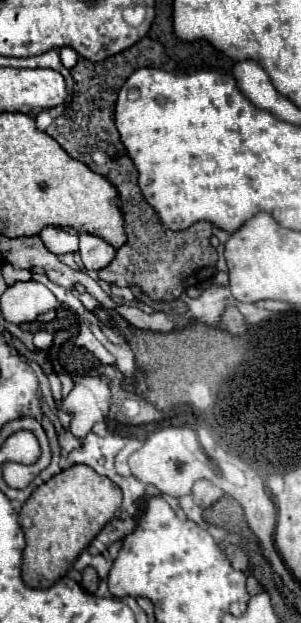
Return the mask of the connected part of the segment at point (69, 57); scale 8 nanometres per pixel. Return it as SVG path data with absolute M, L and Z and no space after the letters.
M64 47L64 49L60 51L60 59L62 59L62 65L64 65L66 69L72 69L72 67L78 63L78 53L76 53L72 47Z

